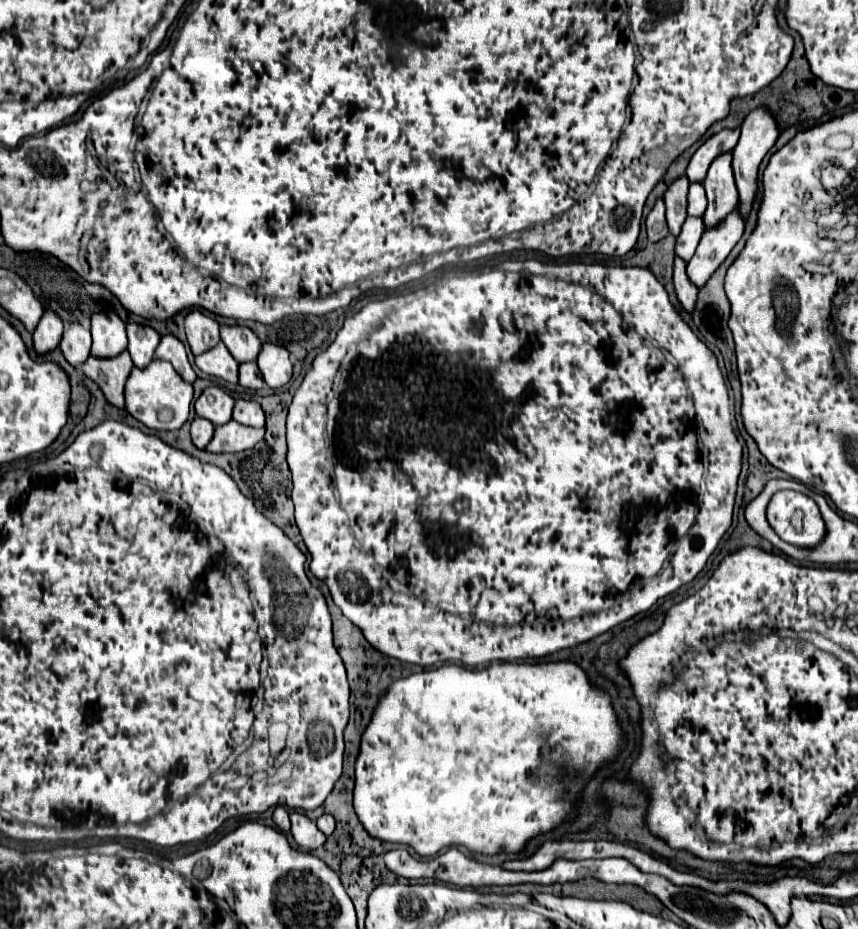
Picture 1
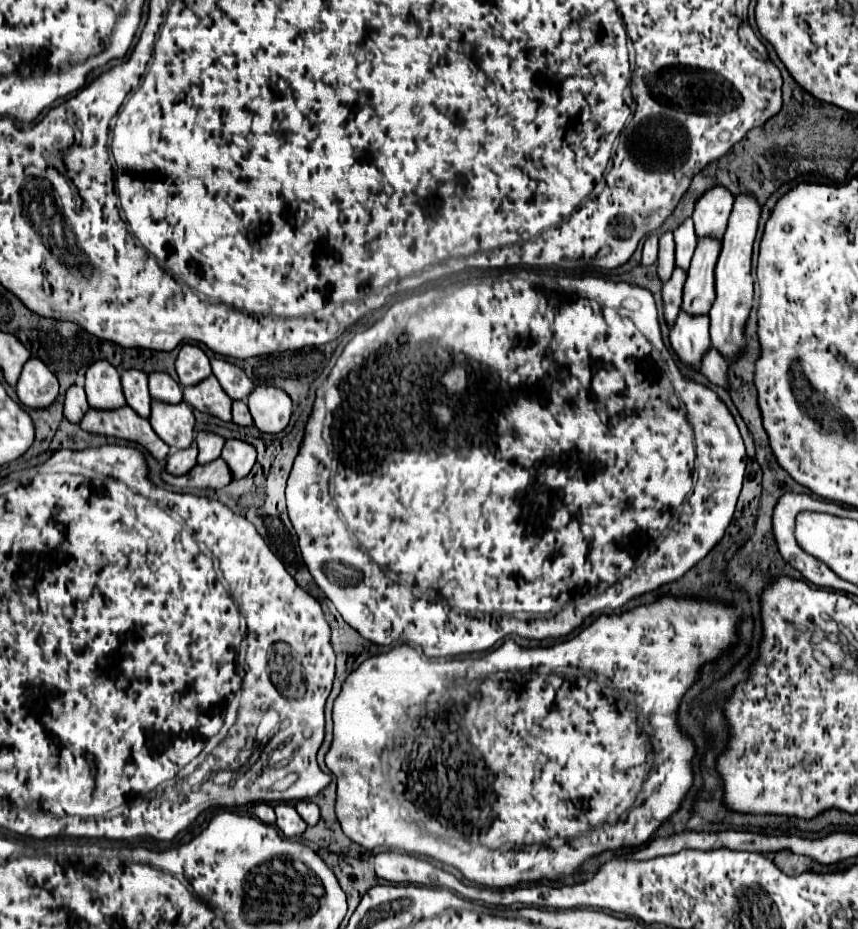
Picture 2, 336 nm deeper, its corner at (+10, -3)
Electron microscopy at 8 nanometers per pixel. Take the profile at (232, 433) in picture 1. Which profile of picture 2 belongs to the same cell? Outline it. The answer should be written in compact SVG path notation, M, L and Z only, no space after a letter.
M219 457L211 463L205 463L205 465L195 465L189 473L177 477L177 475L171 475L171 473L163 473L161 475L165 483L173 485L173 487L191 487L191 489L221 489L225 487L227 483L233 481L233 473L229 469L229 465Z

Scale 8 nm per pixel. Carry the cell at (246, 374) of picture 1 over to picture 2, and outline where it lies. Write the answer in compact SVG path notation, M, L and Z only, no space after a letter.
M233 401L233 423L237 425L251 425L251 413L245 401Z

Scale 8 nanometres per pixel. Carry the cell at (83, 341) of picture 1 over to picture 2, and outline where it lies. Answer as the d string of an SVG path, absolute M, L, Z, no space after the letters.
M71 385L65 393L65 417L73 423L79 423L81 421L81 415L85 413L85 407L89 407L87 403L87 397L85 397L85 391L83 387L79 385Z

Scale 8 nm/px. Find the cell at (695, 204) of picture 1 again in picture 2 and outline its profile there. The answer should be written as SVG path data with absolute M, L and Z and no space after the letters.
M685 219L677 229L675 229L675 265L683 267L685 271L689 269L689 261L693 257L697 245L697 235L693 227L693 219Z

